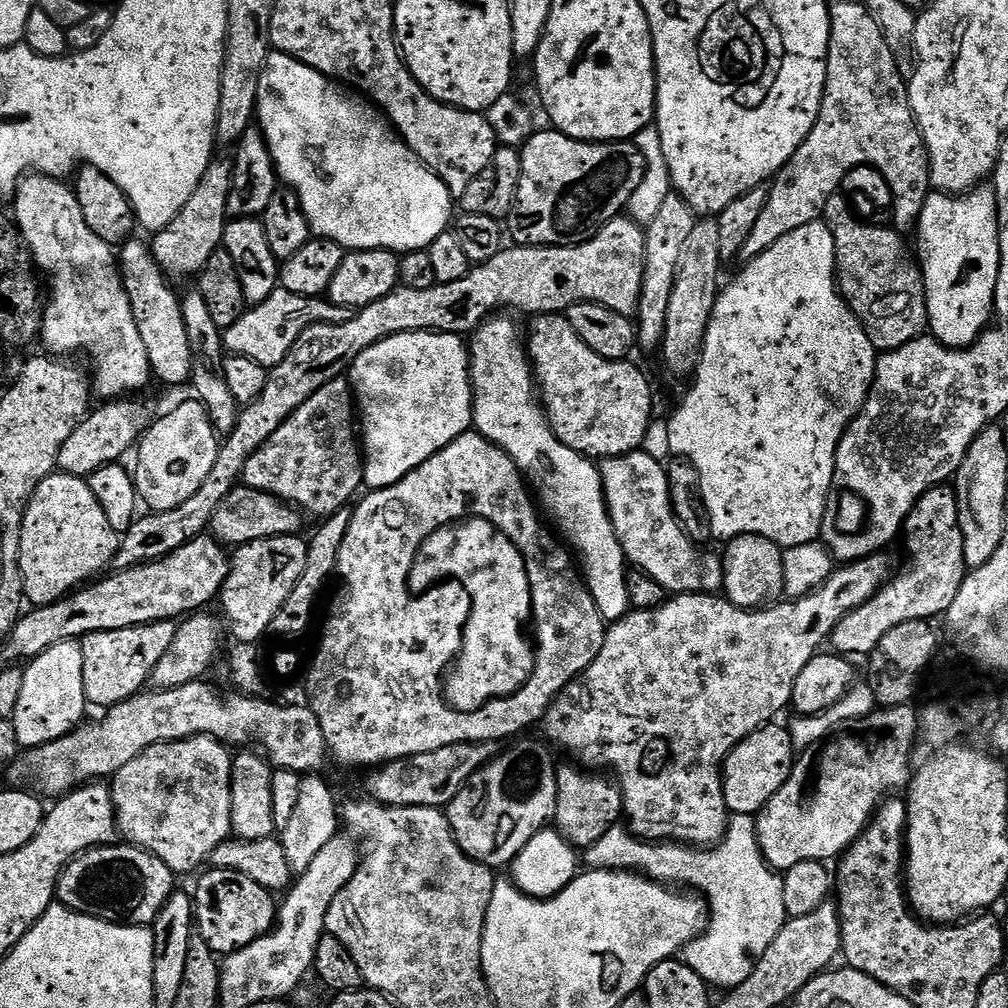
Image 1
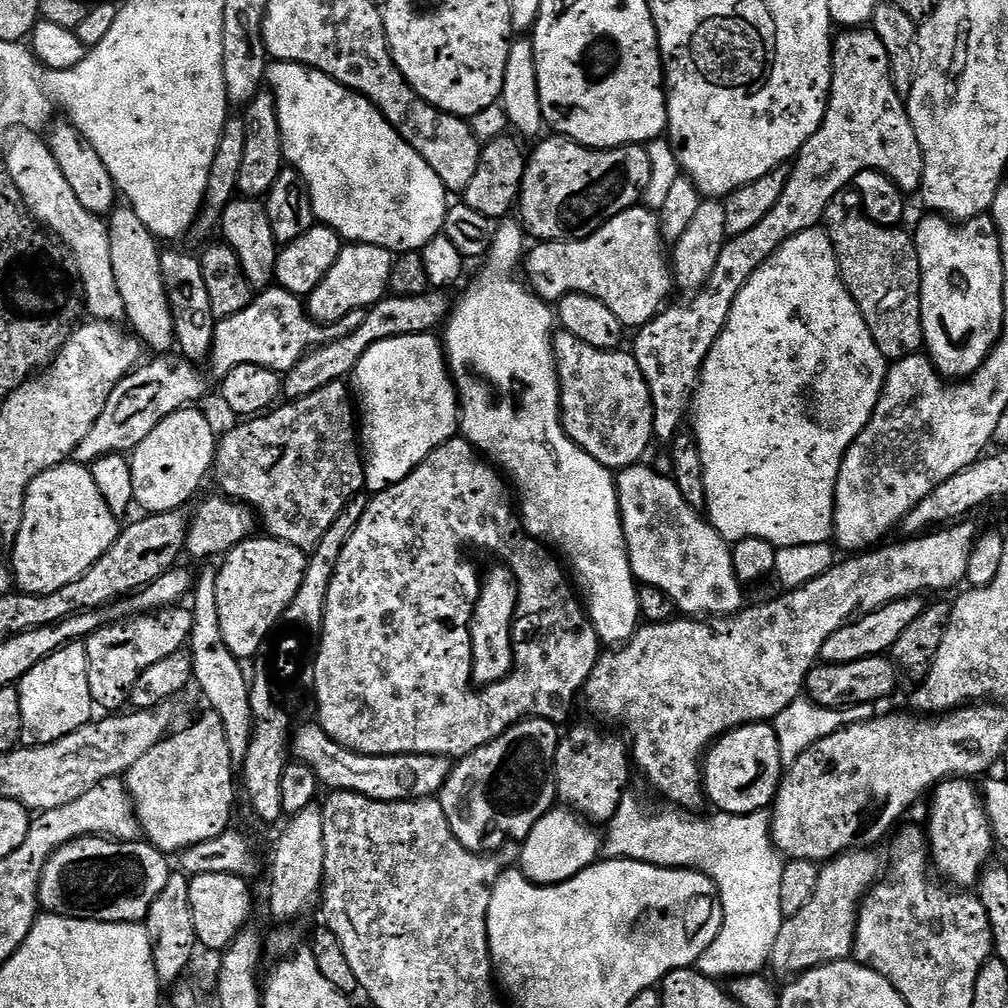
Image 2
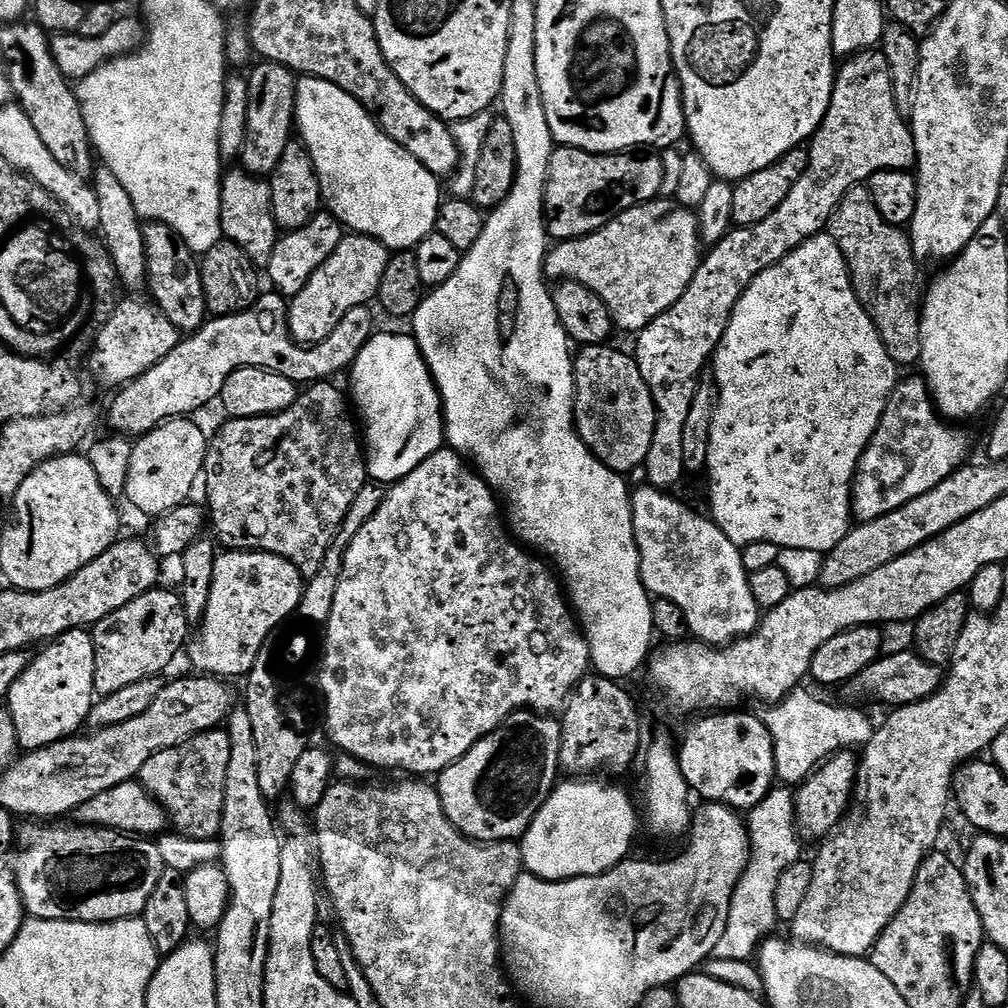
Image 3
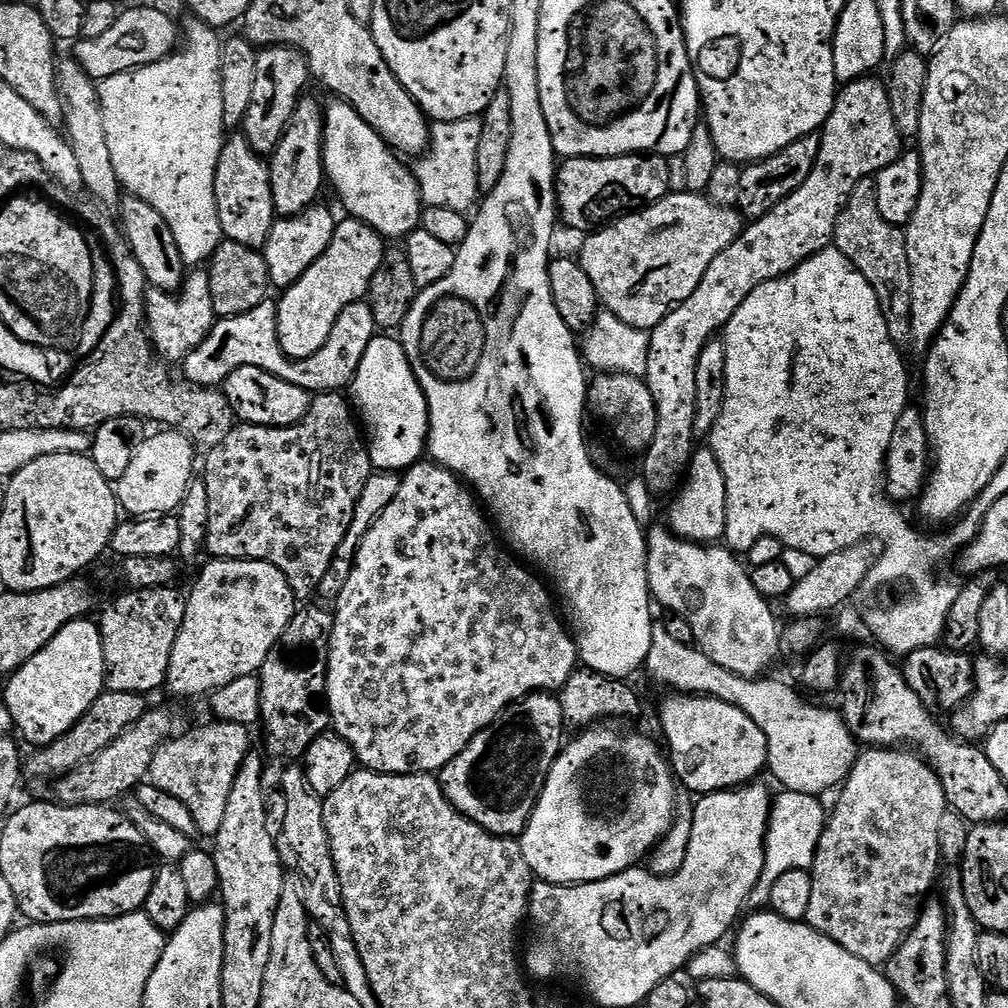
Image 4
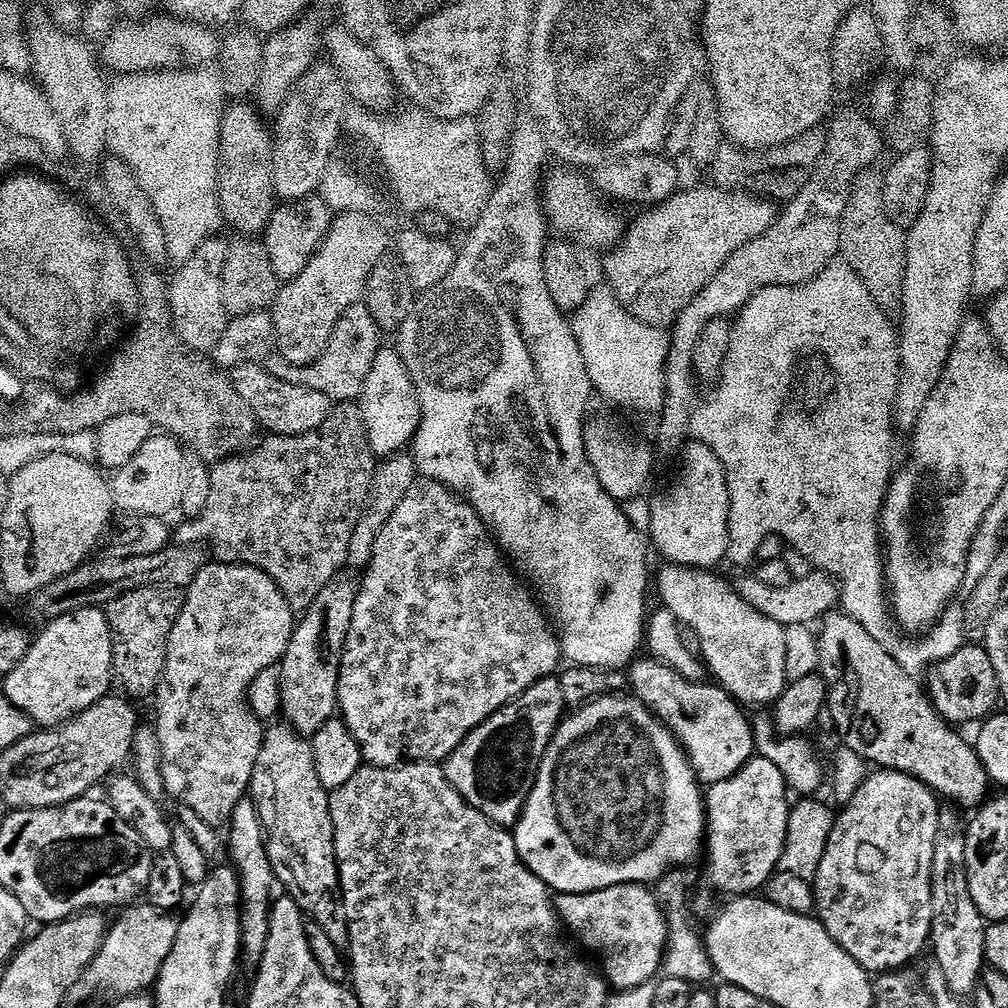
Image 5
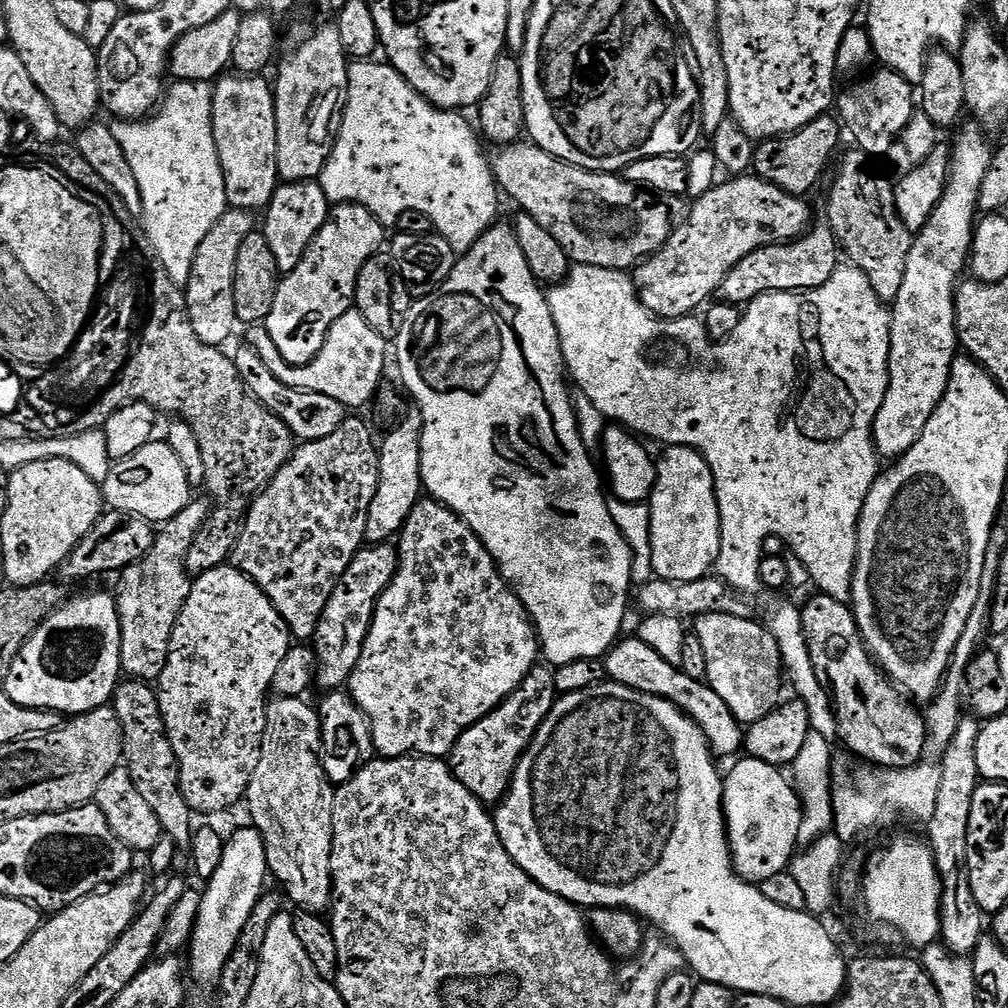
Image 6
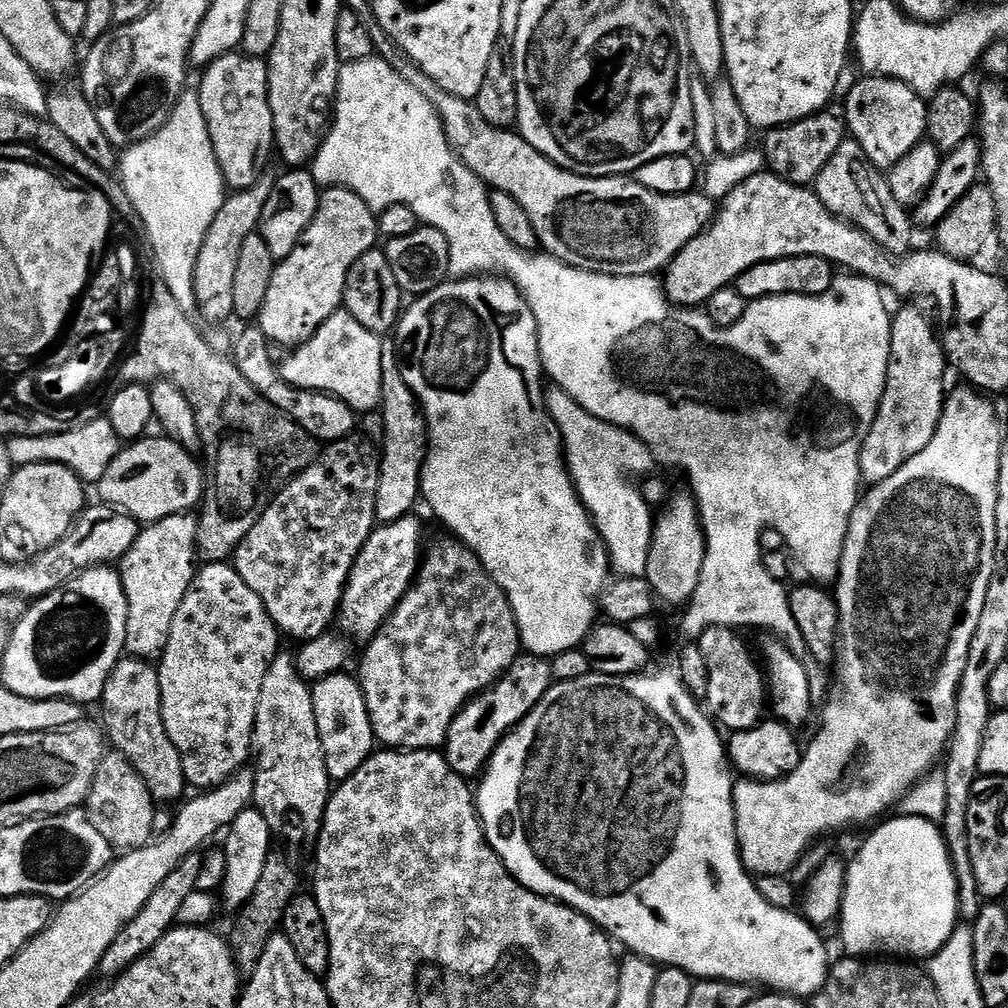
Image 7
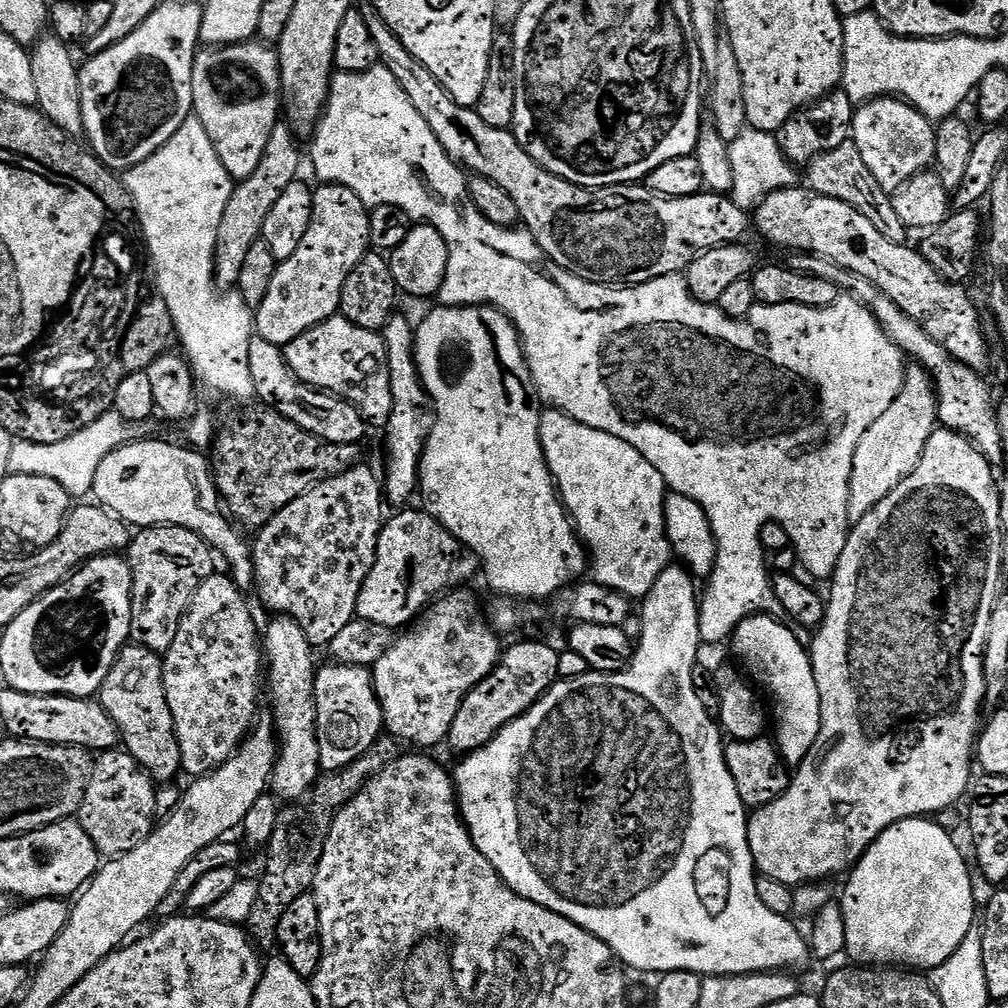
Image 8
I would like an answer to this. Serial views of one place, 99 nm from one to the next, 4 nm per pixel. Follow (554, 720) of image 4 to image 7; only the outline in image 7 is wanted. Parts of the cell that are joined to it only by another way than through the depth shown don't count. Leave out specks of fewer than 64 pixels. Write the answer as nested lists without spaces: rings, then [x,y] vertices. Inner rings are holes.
[[[521,655],[510,671],[505,672],[487,692],[470,700],[456,716],[442,752],[448,765],[465,778],[479,777],[505,736],[544,704],[544,695],[553,683],[552,665],[547,659]]]

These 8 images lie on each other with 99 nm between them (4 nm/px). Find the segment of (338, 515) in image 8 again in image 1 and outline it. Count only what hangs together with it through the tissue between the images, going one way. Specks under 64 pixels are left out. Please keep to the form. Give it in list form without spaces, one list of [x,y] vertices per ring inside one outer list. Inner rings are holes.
[[[344,378],[326,382],[322,390],[306,398],[306,402],[302,402],[302,406],[298,406],[298,410],[294,410],[294,414],[290,414],[290,418],[286,418],[286,422],[282,422],[282,426],[278,426],[272,437],[246,462],[242,477],[243,487],[274,494],[315,518],[329,516],[345,507],[349,503],[348,499],[356,491],[361,491],[363,482],[362,444],[354,423],[352,385]]]

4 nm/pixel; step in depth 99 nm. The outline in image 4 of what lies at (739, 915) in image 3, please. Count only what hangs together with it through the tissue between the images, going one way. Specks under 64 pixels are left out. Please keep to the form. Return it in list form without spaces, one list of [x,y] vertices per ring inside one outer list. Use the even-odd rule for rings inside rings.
[[[781,791],[772,802],[772,813],[768,819],[768,833],[764,839],[764,869],[758,886],[750,894],[748,904],[753,909],[765,907],[770,898],[770,889],[774,882],[782,878],[789,870],[809,870],[812,867],[818,842],[826,827],[826,808],[820,805],[820,796]]]

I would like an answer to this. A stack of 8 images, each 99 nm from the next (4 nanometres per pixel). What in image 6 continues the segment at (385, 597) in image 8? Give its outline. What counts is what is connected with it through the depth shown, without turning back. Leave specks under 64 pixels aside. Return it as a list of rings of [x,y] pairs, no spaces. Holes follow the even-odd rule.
[[[391,543],[364,546],[350,562],[346,574],[342,574],[334,586],[334,594],[330,594],[322,616],[318,618],[316,633],[310,641],[316,654],[314,680],[324,690],[336,690],[347,685],[354,666],[358,664],[378,598],[394,578],[397,567],[398,552]]]

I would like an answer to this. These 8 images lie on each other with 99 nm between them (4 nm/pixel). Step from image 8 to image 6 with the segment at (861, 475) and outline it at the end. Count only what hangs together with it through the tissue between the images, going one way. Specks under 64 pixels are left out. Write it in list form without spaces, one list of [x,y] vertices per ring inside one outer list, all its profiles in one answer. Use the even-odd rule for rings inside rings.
[[[965,123],[959,129],[960,137],[952,148],[952,169],[948,175],[948,185],[924,229],[915,233],[910,258],[906,258],[906,278],[902,278],[902,290],[898,290],[898,298],[890,305],[892,329],[888,359],[888,389],[886,398],[882,398],[878,418],[872,423],[872,441],[876,443],[877,452],[884,458],[905,456],[910,446],[918,442],[922,430],[926,430],[926,422],[930,422],[930,414],[934,414],[934,410],[946,394],[952,363],[956,361],[958,355],[956,289],[965,275],[963,272],[966,272],[970,264],[972,233],[976,231],[978,223],[982,180],[986,178],[986,170],[990,170],[990,162],[994,155],[994,144],[988,141],[989,133],[979,123],[971,123]]]

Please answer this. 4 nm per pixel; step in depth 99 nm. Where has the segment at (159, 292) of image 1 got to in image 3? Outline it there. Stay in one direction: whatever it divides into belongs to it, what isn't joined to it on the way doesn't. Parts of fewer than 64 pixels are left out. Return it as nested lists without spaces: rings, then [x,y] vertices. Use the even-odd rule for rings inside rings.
[[[100,166],[94,172],[94,187],[98,194],[98,222],[99,231],[105,246],[110,250],[110,258],[114,258],[116,275],[121,285],[129,288],[129,293],[136,292],[148,283],[148,263],[146,262],[146,242],[144,241],[144,229],[140,215],[134,210],[134,202],[130,194],[114,178],[114,170]]]

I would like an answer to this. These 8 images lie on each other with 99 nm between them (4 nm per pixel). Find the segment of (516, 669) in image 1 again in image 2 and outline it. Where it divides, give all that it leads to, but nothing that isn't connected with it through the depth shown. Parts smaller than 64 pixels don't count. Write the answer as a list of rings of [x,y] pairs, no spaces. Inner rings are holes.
[[[468,544],[466,556],[476,577],[476,600],[468,634],[468,689],[484,695],[488,689],[507,684],[516,674],[516,623],[520,611],[520,578],[507,557],[483,545]]]

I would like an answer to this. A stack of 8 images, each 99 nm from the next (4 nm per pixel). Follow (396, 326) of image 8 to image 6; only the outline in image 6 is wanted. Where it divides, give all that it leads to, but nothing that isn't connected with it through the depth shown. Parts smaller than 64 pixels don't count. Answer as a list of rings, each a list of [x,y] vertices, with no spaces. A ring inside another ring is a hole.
[[[405,411],[391,425],[392,428],[378,444],[380,461],[378,462],[378,490],[374,494],[374,502],[370,502],[370,510],[366,514],[366,530],[364,539],[369,545],[387,544],[399,537],[404,529],[410,510],[422,499],[420,471],[422,470],[422,418],[419,411]]]

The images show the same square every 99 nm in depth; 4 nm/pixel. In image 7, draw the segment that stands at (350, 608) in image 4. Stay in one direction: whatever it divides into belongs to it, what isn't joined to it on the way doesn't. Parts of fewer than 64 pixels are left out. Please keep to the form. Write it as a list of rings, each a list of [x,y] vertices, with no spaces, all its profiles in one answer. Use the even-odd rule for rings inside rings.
[[[455,538],[440,540],[432,549],[425,551],[422,556],[422,563],[416,573],[416,579],[412,581],[407,594],[402,598],[392,612],[392,617],[380,628],[380,632],[373,640],[369,640],[363,649],[364,657],[360,660],[360,672],[358,679],[360,689],[364,692],[368,713],[372,719],[374,736],[380,740],[385,749],[388,750],[407,750],[410,752],[426,752],[429,750],[440,750],[448,743],[448,731],[450,730],[455,718],[473,698],[485,693],[497,680],[503,677],[505,672],[511,670],[513,664],[522,655],[522,645],[520,642],[520,631],[514,618],[514,610],[506,598],[506,594],[490,578],[490,574],[482,566],[482,562],[465,544],[460,543]]]

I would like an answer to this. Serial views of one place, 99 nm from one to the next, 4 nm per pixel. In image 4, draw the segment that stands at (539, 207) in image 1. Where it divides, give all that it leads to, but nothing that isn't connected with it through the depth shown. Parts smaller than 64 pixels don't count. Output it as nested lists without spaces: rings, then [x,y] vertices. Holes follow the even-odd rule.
[[[629,154],[626,156],[573,156],[559,165],[556,173],[556,207],[559,219],[579,234],[593,230],[647,205],[657,204],[669,195],[670,166],[665,157],[655,154]]]

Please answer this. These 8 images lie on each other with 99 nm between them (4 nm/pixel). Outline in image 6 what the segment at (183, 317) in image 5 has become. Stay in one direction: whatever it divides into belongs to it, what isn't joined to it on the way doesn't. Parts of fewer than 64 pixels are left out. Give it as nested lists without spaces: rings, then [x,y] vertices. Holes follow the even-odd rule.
[[[228,208],[210,226],[210,234],[202,238],[202,246],[198,246],[198,254],[194,254],[194,266],[190,270],[190,278],[184,288],[184,297],[188,303],[190,322],[194,326],[194,334],[202,342],[220,348],[235,334],[238,329],[236,311],[234,310],[234,266],[238,260],[238,246],[242,246],[242,238],[254,231],[253,213],[243,212],[237,208]]]

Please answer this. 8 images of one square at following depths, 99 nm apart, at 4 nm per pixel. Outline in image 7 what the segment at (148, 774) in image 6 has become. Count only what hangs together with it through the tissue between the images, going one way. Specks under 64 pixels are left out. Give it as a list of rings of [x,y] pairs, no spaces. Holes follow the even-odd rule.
[[[122,658],[114,666],[104,687],[104,724],[107,739],[119,755],[125,756],[150,790],[153,801],[160,806],[172,806],[175,800],[183,801],[184,788],[189,787],[182,770],[180,752],[166,734],[162,718],[162,690],[159,671],[147,660]]]

